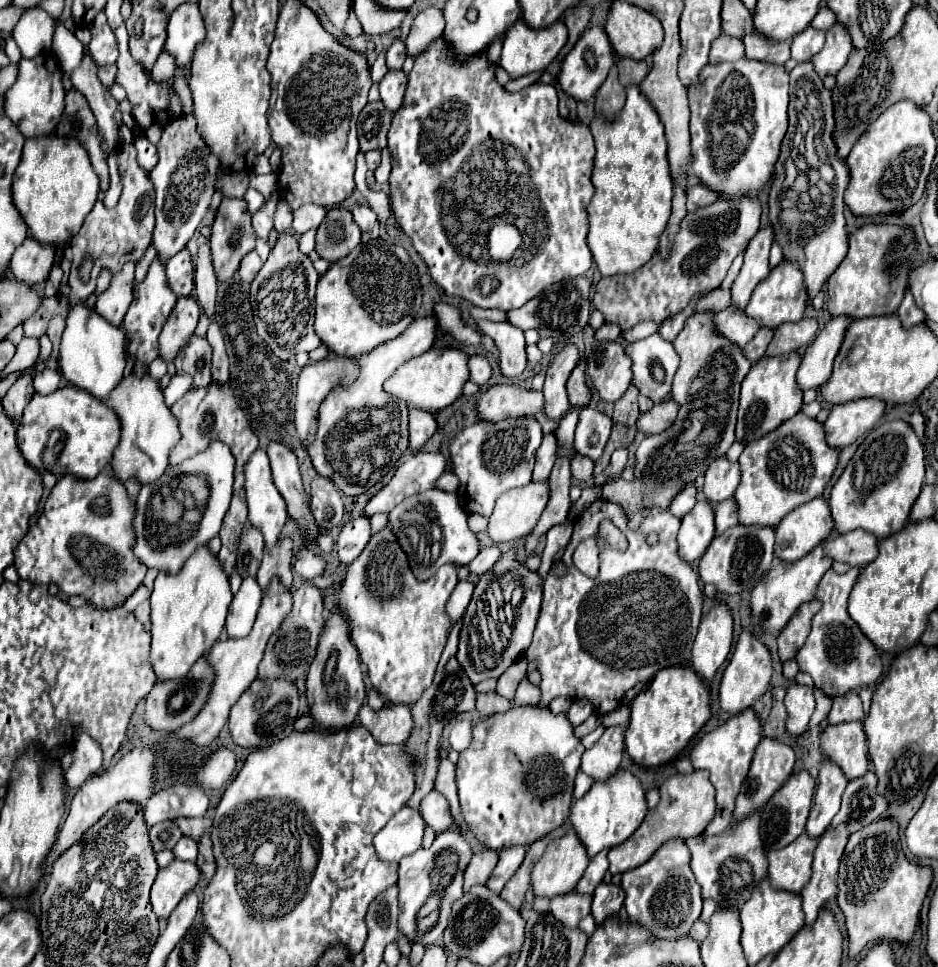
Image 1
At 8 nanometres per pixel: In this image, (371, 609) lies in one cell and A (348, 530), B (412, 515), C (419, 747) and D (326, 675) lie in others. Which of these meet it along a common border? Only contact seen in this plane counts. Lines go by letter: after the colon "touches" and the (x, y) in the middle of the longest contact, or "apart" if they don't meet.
A: touches (360, 553)
B: touches (408, 561)
C: touches (435, 668)
D: touches (352, 639)

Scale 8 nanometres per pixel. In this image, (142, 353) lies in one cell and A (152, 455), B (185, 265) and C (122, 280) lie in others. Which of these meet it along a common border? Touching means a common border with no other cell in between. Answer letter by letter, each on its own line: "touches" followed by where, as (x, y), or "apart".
A: touches (141, 372)
B: touches (167, 282)
C: touches (129, 304)

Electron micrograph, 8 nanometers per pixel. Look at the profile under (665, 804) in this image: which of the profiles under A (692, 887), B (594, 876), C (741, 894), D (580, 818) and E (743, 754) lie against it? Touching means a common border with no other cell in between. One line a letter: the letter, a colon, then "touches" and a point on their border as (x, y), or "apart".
A: touches (654, 853)
B: touches (607, 859)
C: touches (695, 836)
D: touches (631, 834)
E: touches (715, 794)

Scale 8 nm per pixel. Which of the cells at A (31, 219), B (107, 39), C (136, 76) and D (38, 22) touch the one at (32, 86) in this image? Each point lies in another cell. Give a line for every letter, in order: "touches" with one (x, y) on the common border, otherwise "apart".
A: touches (40, 135)
B: apart
C: apart
D: touches (36, 55)

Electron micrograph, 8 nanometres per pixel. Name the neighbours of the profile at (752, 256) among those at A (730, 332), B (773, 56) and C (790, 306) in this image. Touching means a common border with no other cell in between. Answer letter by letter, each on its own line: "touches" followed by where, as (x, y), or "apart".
A: touches (737, 307)
B: apart
C: touches (754, 288)

